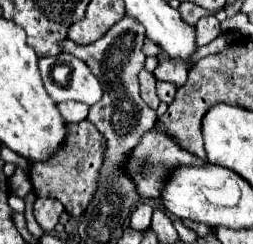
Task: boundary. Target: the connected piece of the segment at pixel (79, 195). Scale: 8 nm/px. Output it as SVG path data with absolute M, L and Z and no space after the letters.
M84 119L76 125L68 125L66 143L60 147L54 159L30 165L30 181L36 197L54 197L66 207L66 211L72 217L80 217L86 205L90 203L90 199L94 197L96 191L94 187L98 181L98 167L102 165L104 147L106 147L104 137L96 131L96 127L90 121Z

